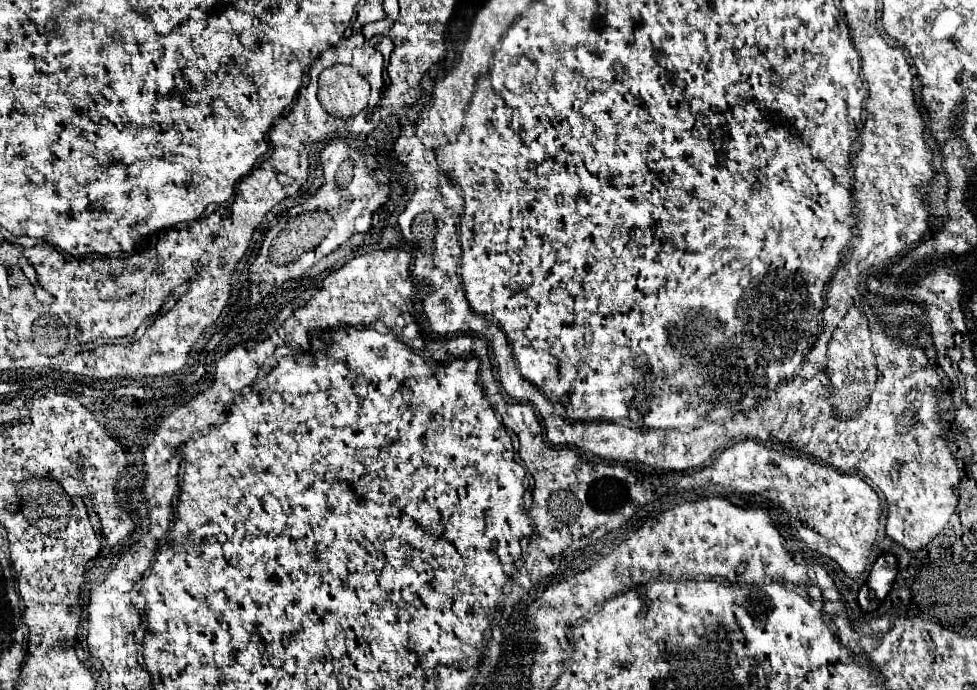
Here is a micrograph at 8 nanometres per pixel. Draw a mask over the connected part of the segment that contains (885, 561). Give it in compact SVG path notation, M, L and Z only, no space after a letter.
M883 554L877 558L877 562L873 564L871 568L871 574L869 574L869 580L867 580L867 586L869 590L873 590L875 598L879 602L883 602L893 586L893 580L895 580L895 574L897 574L897 560L893 554Z

